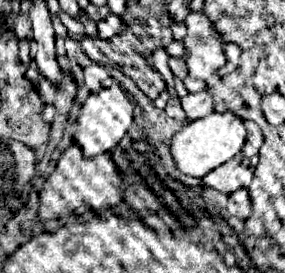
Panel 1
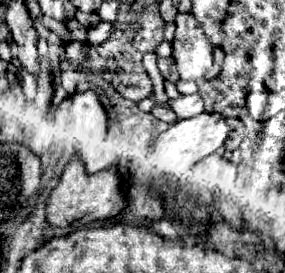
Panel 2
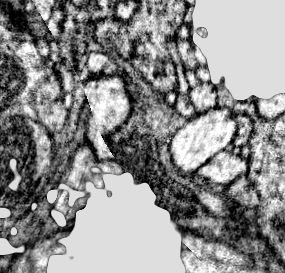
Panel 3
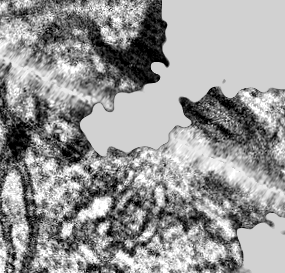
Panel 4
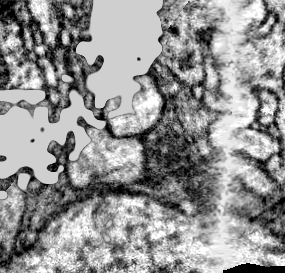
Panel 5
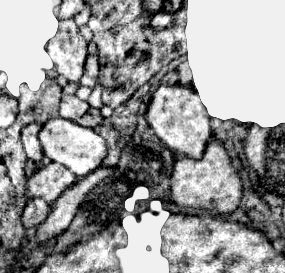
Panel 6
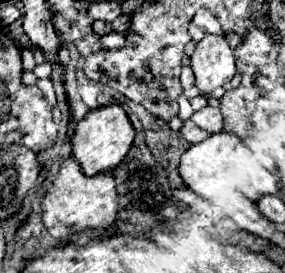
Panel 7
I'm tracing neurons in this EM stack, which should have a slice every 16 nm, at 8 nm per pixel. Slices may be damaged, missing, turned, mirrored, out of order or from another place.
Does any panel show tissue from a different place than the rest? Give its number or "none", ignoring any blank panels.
4

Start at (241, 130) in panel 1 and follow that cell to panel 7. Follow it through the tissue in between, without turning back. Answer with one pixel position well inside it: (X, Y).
(205, 167)

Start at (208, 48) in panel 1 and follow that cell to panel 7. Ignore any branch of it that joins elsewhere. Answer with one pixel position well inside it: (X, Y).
(213, 63)

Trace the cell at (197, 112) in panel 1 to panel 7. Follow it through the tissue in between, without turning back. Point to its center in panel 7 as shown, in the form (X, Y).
(209, 119)

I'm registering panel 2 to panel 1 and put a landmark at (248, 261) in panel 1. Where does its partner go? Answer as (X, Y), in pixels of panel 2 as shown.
(279, 265)

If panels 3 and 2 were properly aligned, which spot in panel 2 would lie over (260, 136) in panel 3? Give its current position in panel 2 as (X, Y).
(252, 140)

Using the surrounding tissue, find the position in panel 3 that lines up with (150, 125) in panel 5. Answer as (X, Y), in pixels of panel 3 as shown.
(114, 126)

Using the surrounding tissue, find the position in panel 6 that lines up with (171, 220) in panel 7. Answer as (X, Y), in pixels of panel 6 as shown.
(121, 195)

